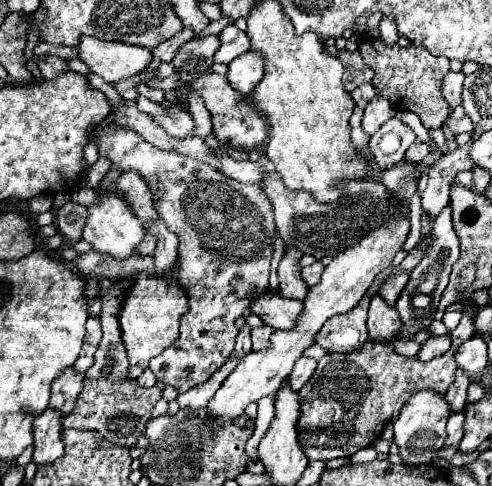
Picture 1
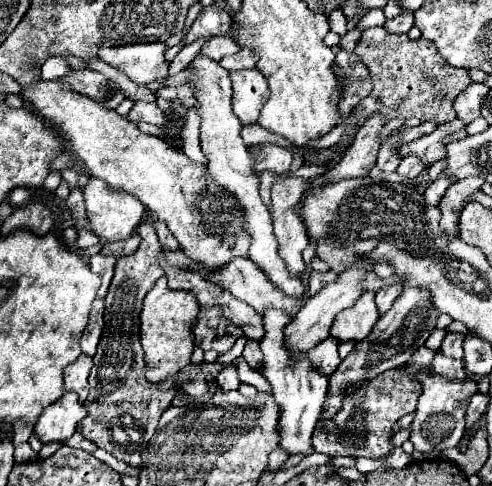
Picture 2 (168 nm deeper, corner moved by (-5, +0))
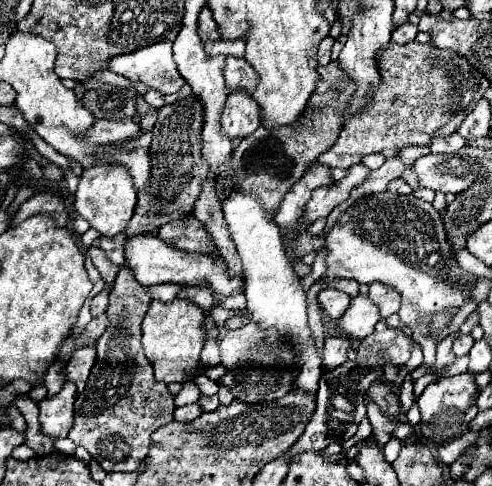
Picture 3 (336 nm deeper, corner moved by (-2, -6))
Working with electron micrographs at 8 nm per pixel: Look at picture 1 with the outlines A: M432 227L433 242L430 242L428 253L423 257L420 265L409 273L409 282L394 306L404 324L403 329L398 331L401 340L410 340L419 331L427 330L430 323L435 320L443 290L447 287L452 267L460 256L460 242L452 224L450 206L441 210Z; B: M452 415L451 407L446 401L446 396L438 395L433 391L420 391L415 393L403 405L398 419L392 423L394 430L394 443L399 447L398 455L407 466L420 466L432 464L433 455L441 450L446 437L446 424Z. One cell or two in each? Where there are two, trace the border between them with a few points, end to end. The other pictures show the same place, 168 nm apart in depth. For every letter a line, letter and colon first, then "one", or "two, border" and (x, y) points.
A: one
B: one

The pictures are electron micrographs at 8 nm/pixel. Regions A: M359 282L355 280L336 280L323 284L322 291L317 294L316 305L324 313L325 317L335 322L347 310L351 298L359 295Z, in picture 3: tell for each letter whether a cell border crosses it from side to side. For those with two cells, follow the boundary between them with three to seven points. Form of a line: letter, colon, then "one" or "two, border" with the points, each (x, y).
A: two, border (324, 288), (326, 286), (333, 286), (352, 297)

